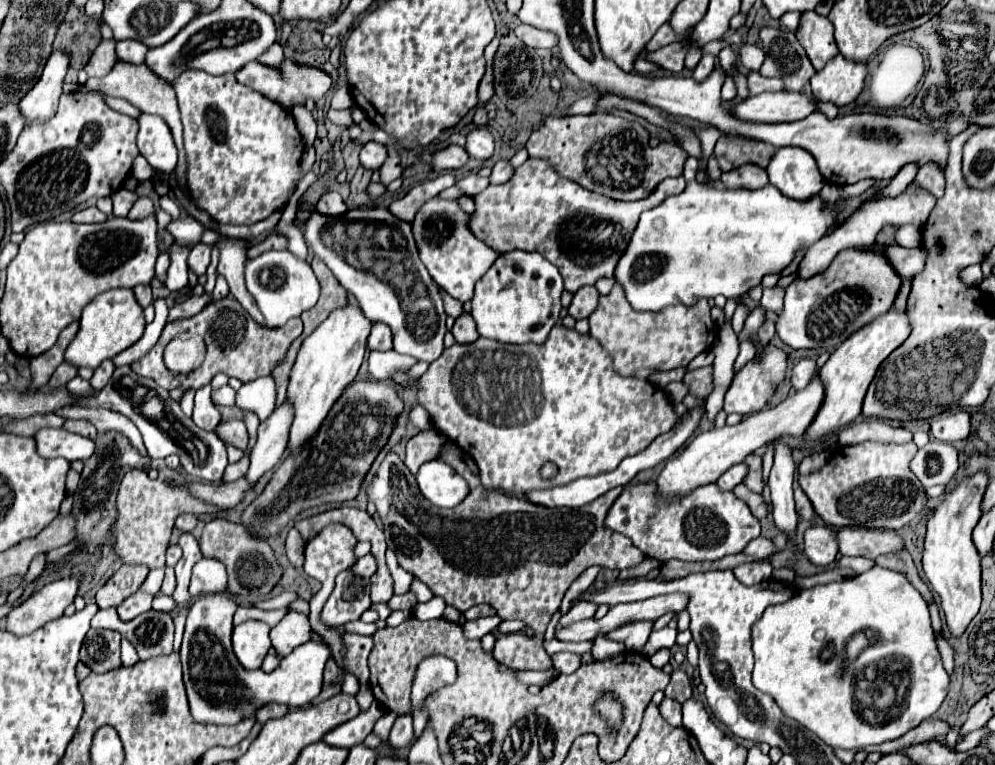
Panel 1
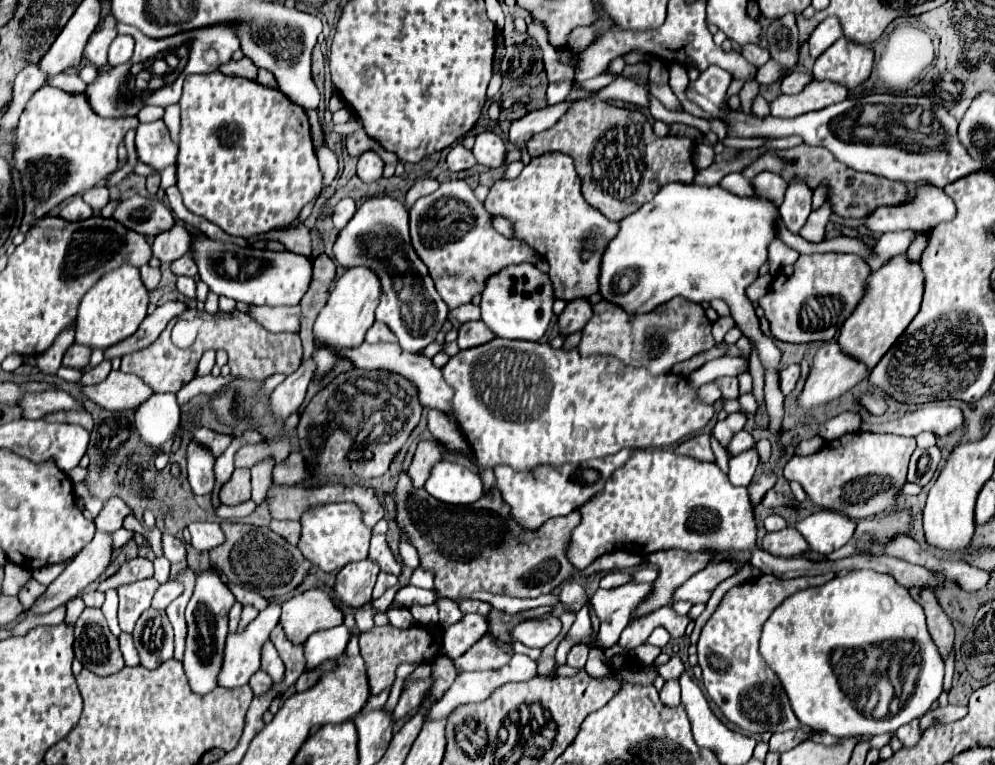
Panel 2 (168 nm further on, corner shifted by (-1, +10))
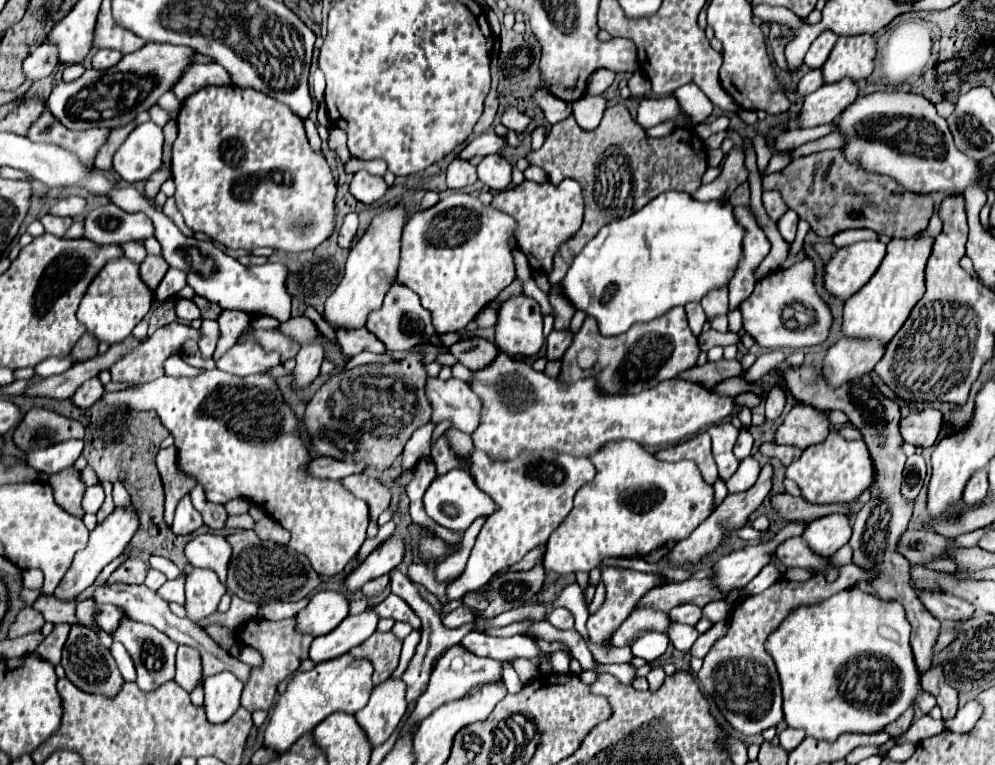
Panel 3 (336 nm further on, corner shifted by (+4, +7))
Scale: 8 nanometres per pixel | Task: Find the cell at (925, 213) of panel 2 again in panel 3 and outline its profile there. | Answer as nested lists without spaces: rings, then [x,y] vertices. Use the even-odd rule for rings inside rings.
[[[847,230],[847,232],[839,232],[833,236],[833,244],[837,248],[843,248],[843,246],[849,246],[849,244],[855,244],[855,242],[861,242],[861,240],[877,240],[877,234],[871,232],[871,230]]]

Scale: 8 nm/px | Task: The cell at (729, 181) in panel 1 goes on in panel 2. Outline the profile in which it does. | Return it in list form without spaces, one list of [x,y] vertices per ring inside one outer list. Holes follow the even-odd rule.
[[[762,171],[752,179],[752,187],[756,193],[760,193],[760,197],[772,197],[772,201],[776,201],[776,205],[780,205],[782,197],[784,197],[786,181],[776,173]]]

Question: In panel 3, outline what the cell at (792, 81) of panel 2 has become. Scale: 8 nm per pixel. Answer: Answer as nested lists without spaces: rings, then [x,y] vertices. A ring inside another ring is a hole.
[[[809,70],[801,78],[801,82],[799,82],[799,94],[801,96],[807,96],[807,94],[819,90],[821,86],[823,86],[823,74],[821,74],[821,70]]]

